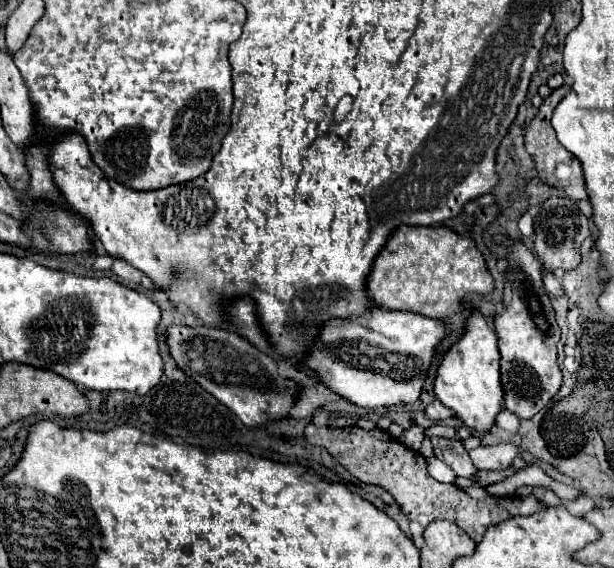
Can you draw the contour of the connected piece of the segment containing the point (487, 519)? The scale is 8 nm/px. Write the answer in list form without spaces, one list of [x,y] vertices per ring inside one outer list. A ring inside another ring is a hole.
[[[308,425],[304,435],[310,443],[328,449],[328,453],[338,463],[342,463],[354,477],[358,477],[362,483],[378,485],[390,491],[396,503],[400,505],[400,509],[404,511],[404,515],[408,517],[408,521],[418,521],[422,527],[426,527],[434,519],[448,519],[448,521],[454,521],[458,527],[462,527],[476,543],[480,543],[488,525],[500,523],[514,515],[530,515],[530,513],[538,513],[540,509],[546,509],[546,505],[538,501],[534,495],[498,497],[498,505],[490,505],[488,501],[476,501],[468,497],[456,485],[446,485],[436,479],[422,481],[422,477],[430,477],[426,469],[426,459],[418,451],[408,449],[406,445],[402,445],[398,439],[394,439],[382,429],[372,429],[372,431],[360,429],[360,427],[316,429],[314,425]]]

